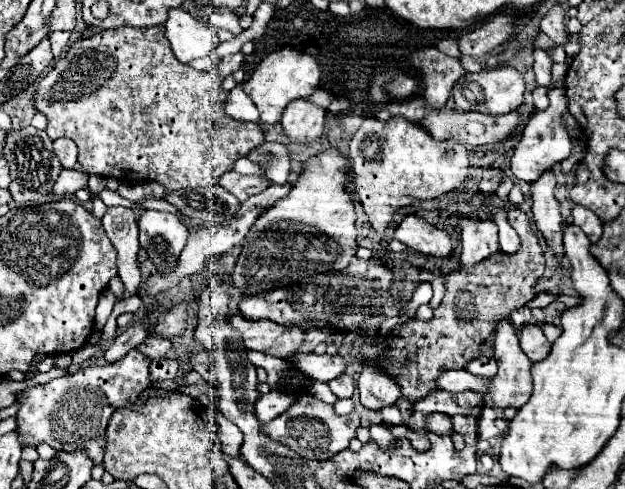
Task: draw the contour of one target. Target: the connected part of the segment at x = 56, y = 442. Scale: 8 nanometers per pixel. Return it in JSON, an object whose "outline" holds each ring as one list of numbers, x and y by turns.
{"outline":[[138,349,106,367,86,367,52,379,46,385,30,387,22,391,22,403,16,413,20,443,36,447,44,441,56,451,74,451,76,447,86,449,90,459,98,465,104,459,108,419,116,409,132,405,146,387,150,387,148,361]]}

